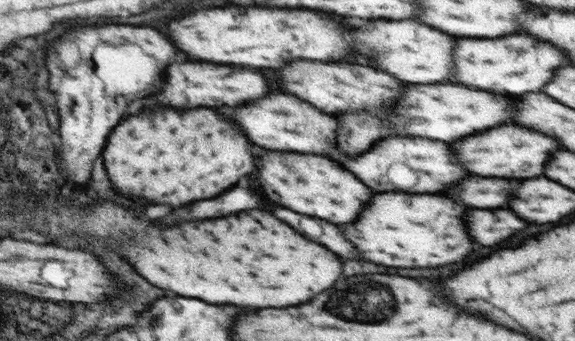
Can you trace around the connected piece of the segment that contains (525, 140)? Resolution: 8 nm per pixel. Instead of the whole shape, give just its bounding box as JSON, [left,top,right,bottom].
[449,126,559,178]

